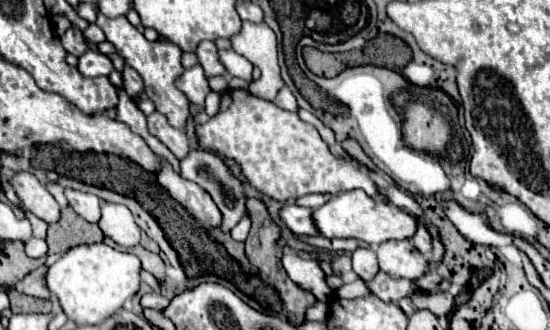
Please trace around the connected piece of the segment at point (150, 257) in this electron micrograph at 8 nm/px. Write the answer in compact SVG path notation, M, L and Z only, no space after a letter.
M133 246L133 248L129 248L129 252L135 254L137 258L141 258L143 270L151 272L151 274L157 278L159 284L163 282L163 278L165 278L165 264L163 264L163 260L159 258L159 254L153 254L153 252L145 250L143 246Z

